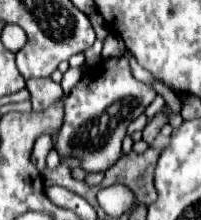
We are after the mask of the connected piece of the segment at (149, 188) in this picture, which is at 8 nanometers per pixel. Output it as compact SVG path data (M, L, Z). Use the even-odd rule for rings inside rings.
M149 148L143 154L137 152L129 152L127 160L121 160L119 166L119 182L127 184L135 196L137 196L137 204L153 204L157 200L157 190L153 184L153 172L155 172L155 164L159 154L163 152L163 148Z

